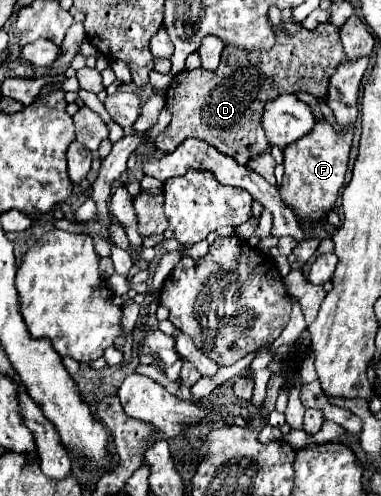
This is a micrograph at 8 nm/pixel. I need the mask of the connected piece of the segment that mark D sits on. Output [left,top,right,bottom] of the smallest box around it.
[154,23,346,165]

